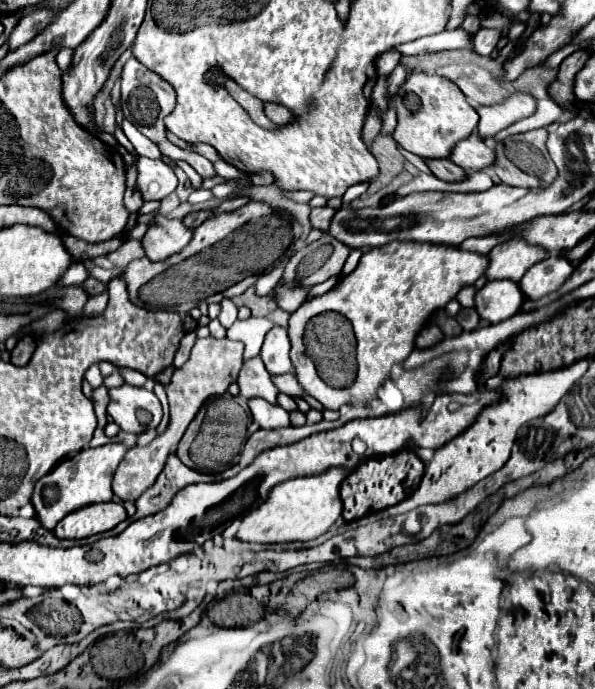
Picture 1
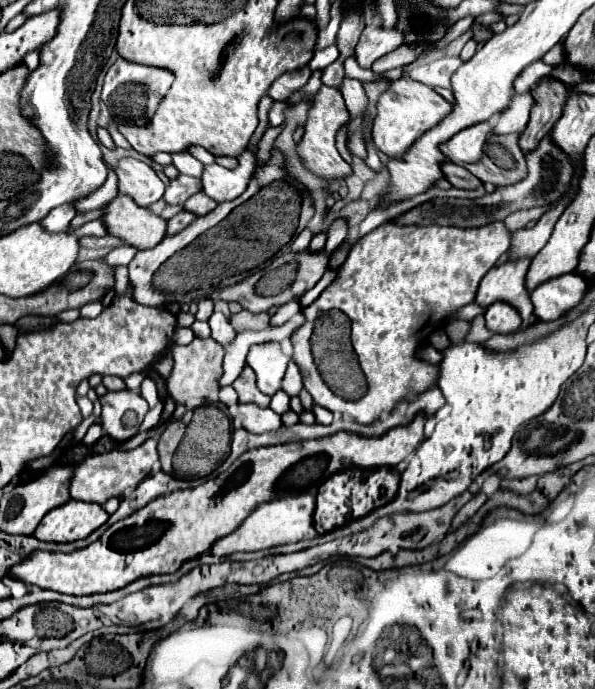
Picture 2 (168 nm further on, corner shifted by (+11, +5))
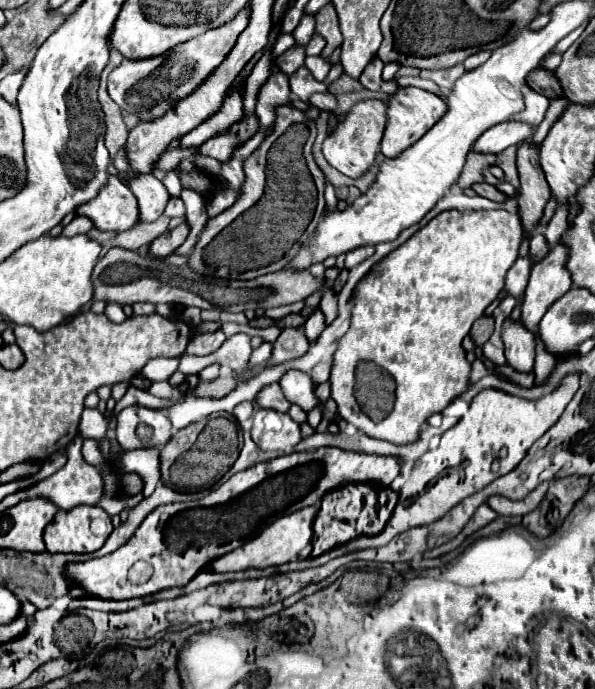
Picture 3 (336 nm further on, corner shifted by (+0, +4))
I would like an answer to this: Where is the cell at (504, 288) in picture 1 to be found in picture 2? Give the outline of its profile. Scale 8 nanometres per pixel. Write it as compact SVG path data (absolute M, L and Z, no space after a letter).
M495 302L485 312L487 328L495 334L513 334L521 326L521 316L515 308L509 308L509 304Z

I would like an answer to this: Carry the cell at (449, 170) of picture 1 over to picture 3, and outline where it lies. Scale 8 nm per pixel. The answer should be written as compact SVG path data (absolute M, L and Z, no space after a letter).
M476 183L476 185L472 185L472 189L474 189L478 195L488 197L488 199L492 199L492 201L504 201L504 199L506 199L504 193L500 193L494 185L488 185L488 183Z

